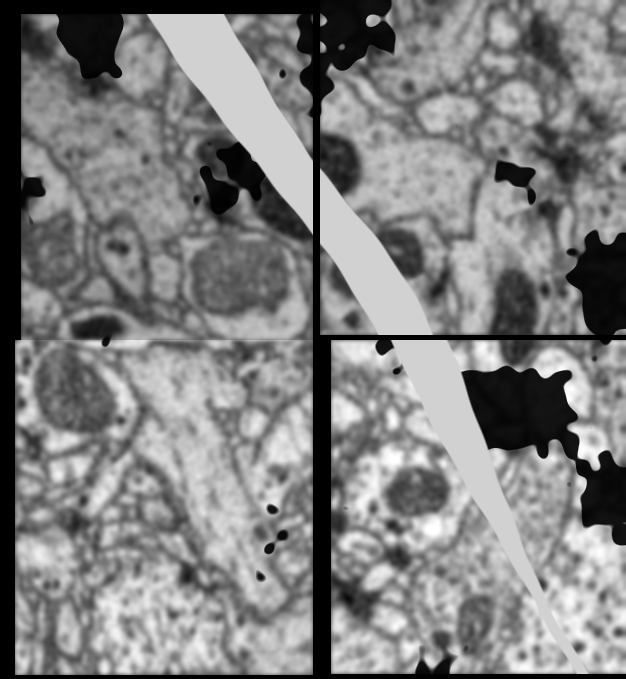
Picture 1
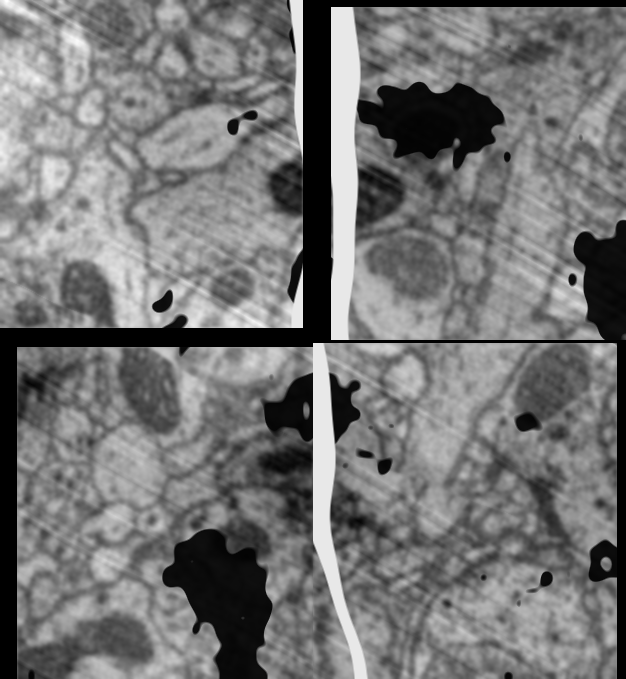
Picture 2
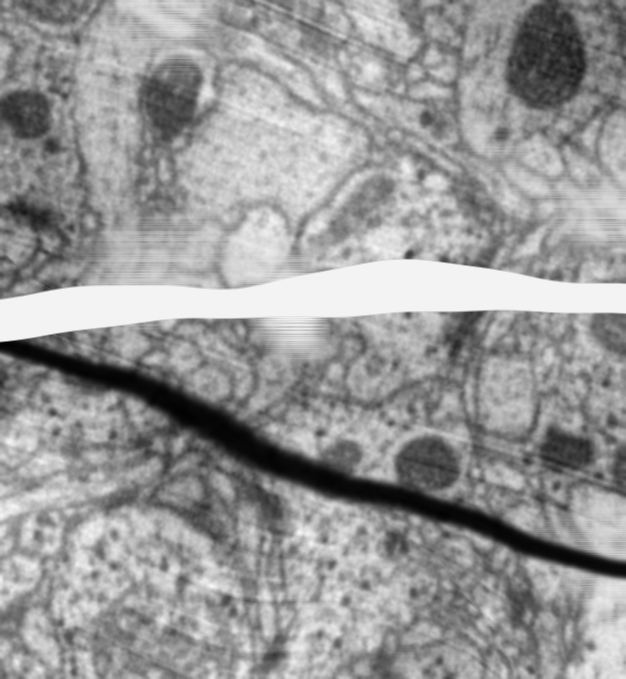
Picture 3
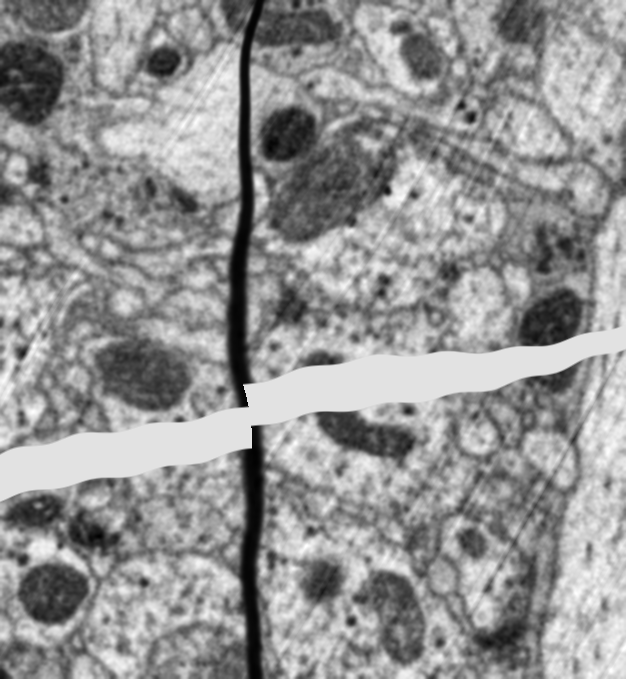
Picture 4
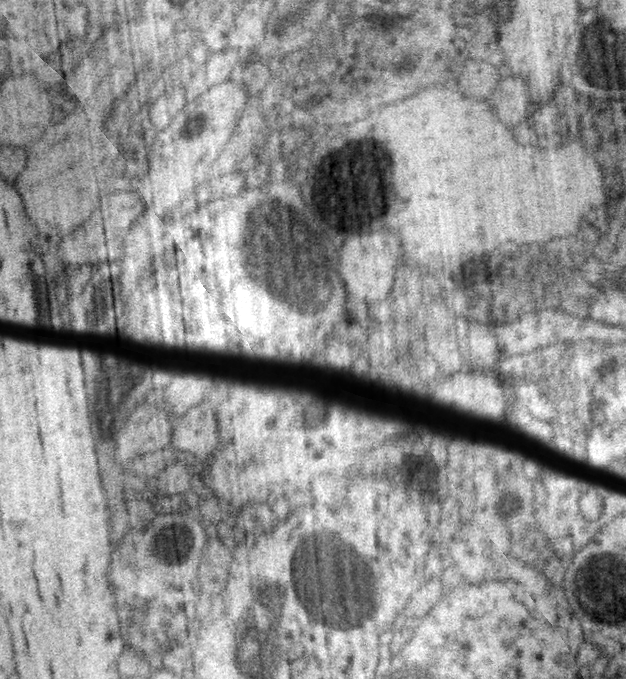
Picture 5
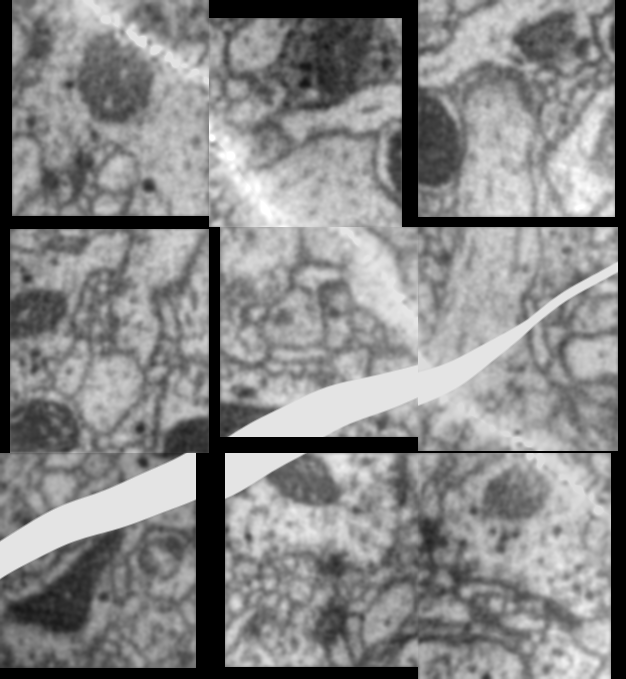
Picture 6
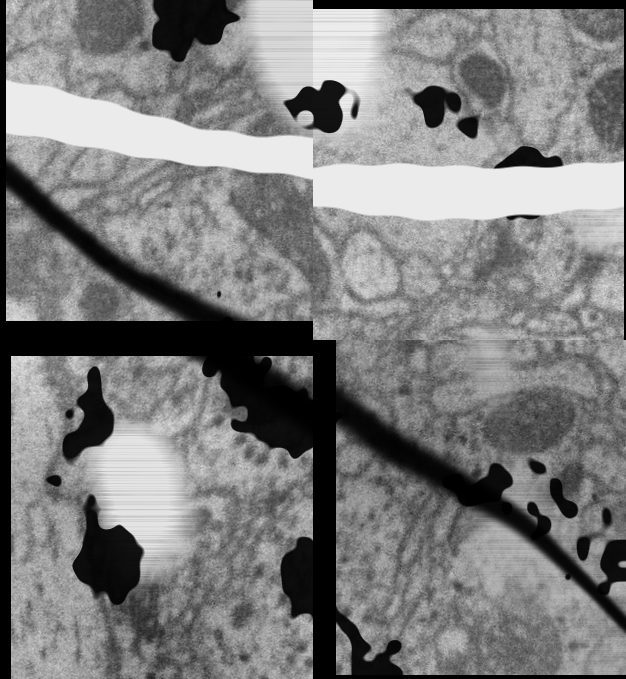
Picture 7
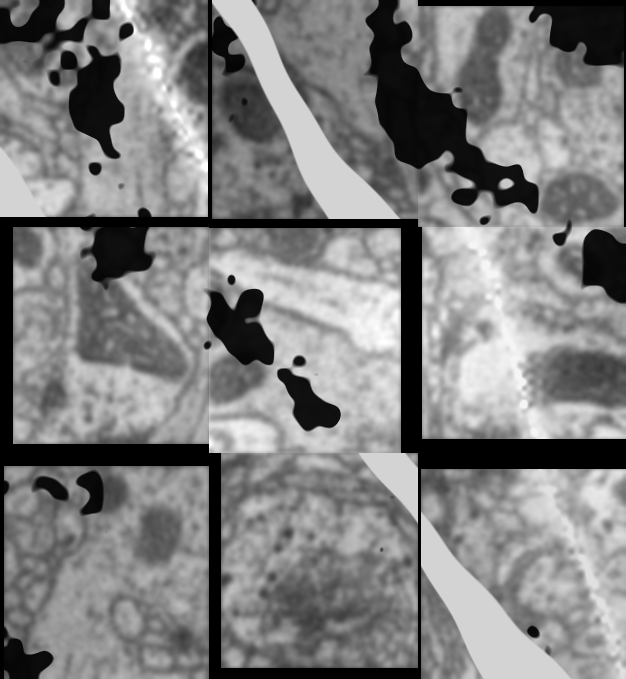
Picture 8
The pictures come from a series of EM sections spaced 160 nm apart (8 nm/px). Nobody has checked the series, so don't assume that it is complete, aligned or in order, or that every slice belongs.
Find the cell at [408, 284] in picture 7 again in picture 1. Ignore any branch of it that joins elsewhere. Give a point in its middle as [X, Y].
[166, 272]

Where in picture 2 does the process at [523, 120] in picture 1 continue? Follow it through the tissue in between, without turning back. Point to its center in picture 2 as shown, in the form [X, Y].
[56, 170]

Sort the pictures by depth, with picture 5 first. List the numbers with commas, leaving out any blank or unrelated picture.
5, 4, 7, 3, 6, 8, 2, 1

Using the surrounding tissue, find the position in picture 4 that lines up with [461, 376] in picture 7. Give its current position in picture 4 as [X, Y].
[202, 326]

